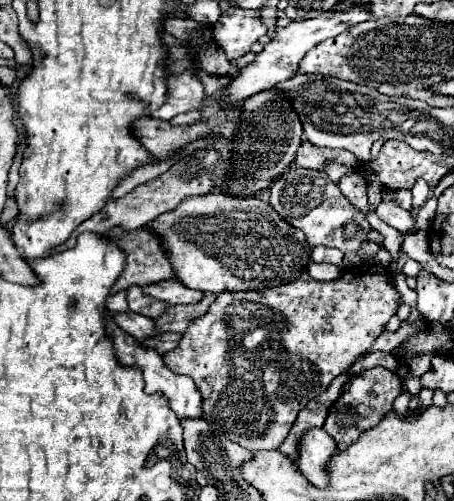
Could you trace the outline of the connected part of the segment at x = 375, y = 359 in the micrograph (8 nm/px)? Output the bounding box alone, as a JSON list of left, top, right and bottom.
[349,352,399,372]

